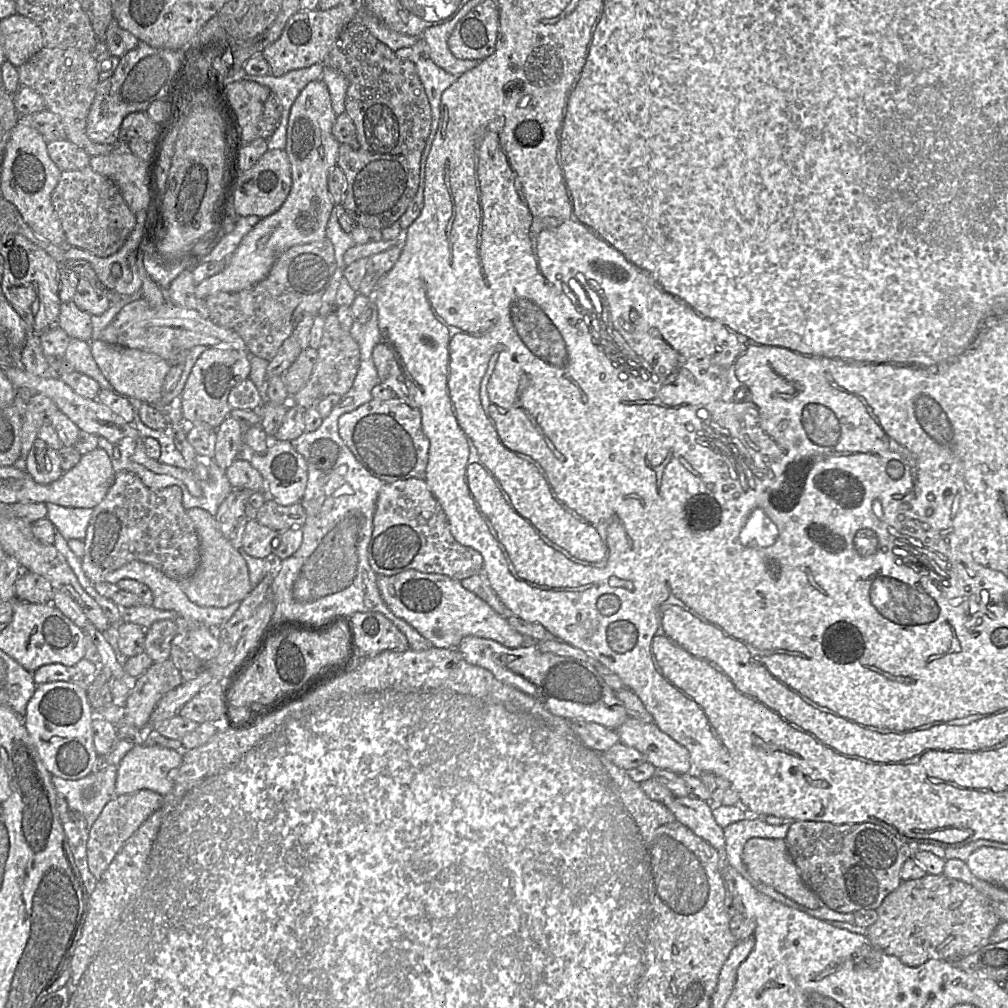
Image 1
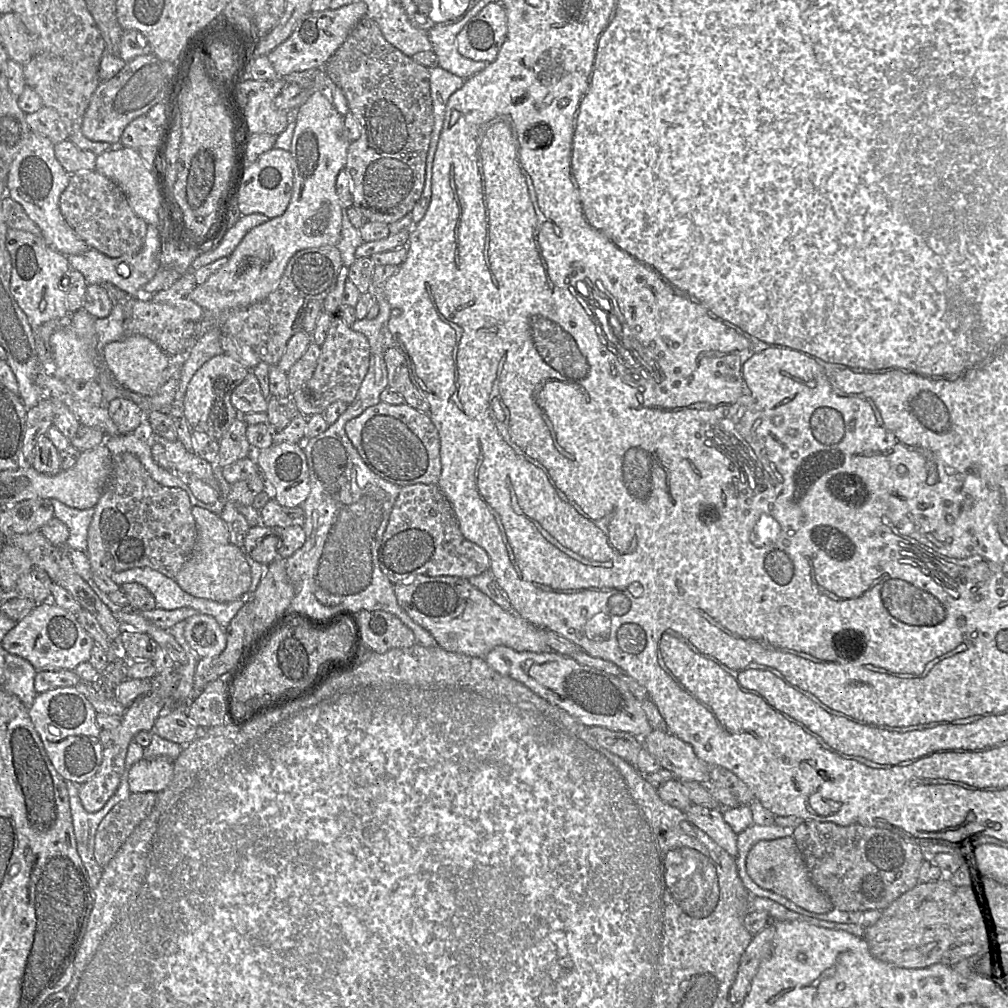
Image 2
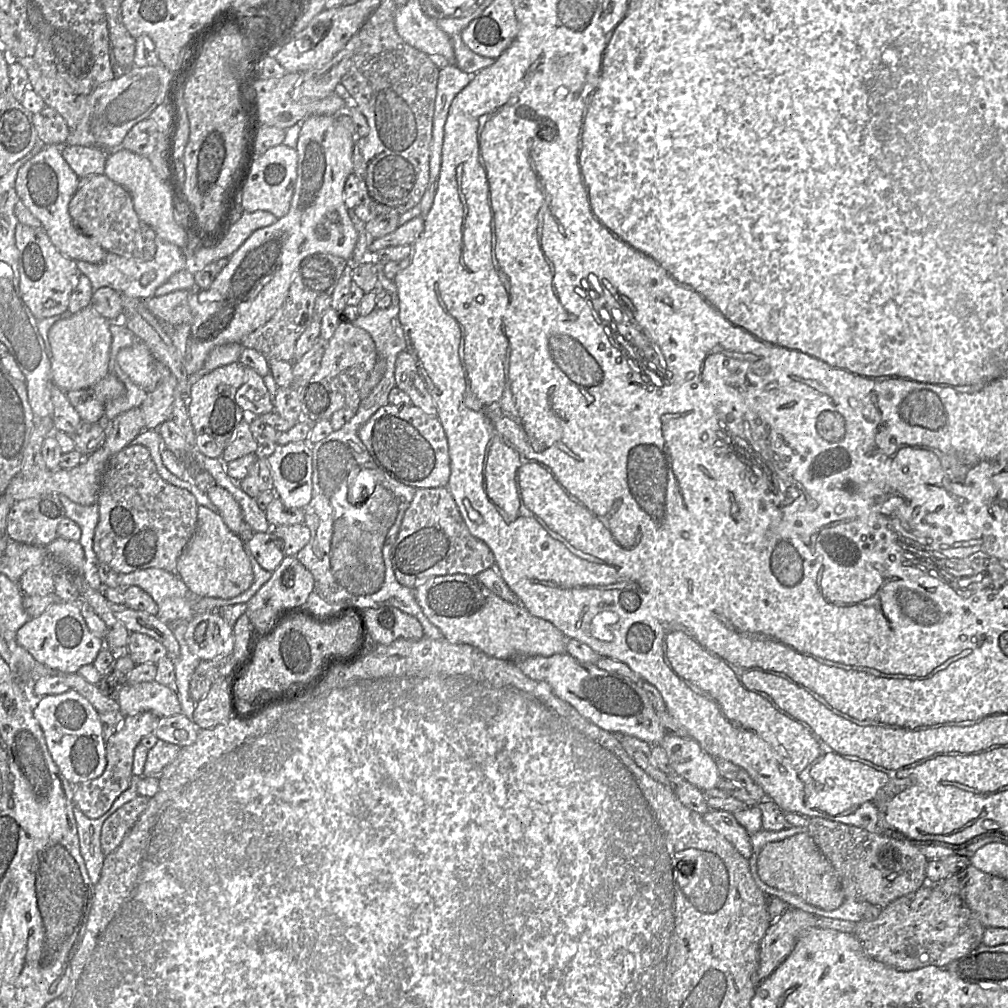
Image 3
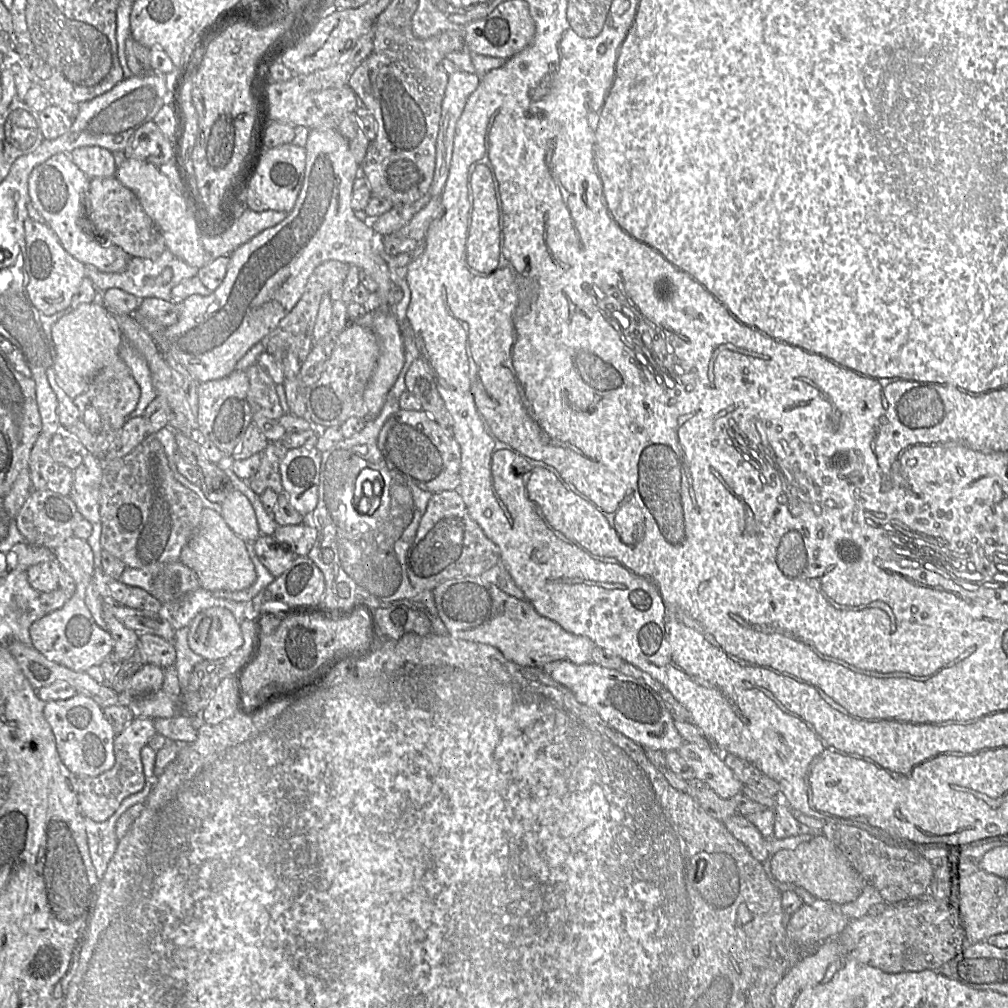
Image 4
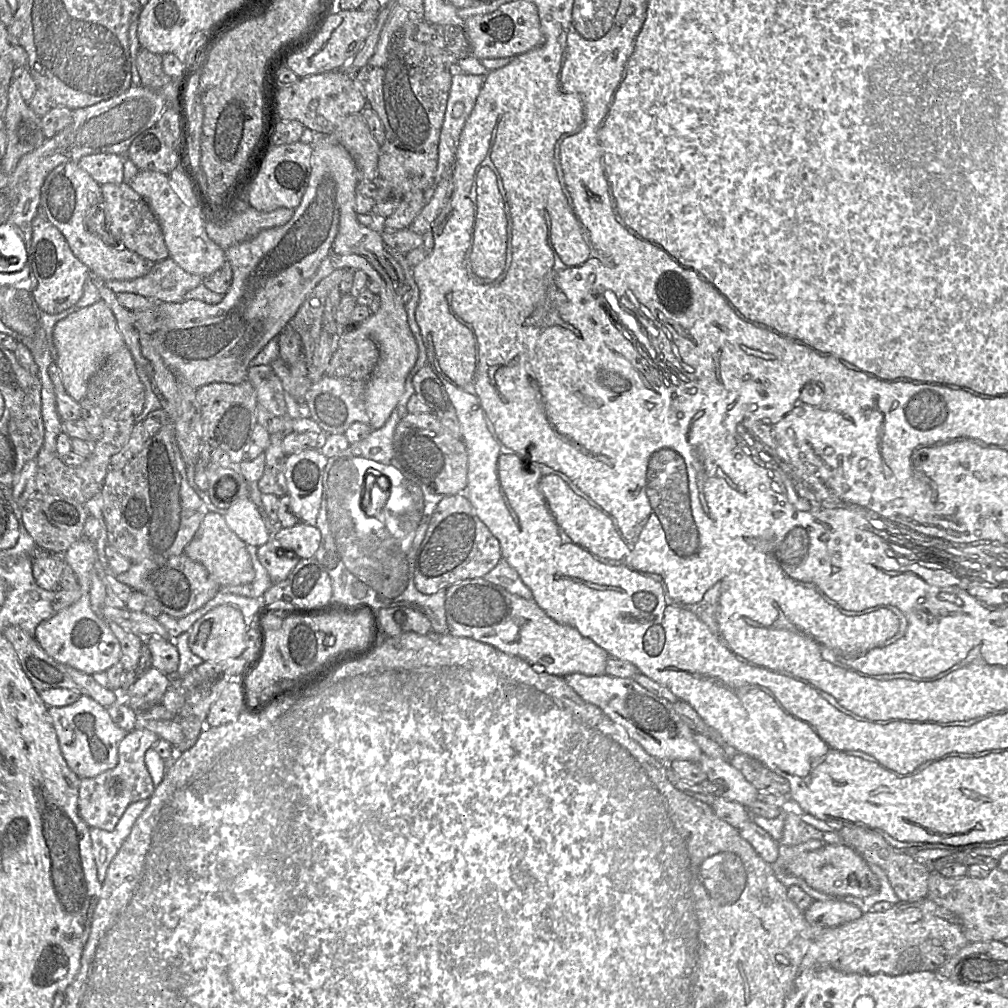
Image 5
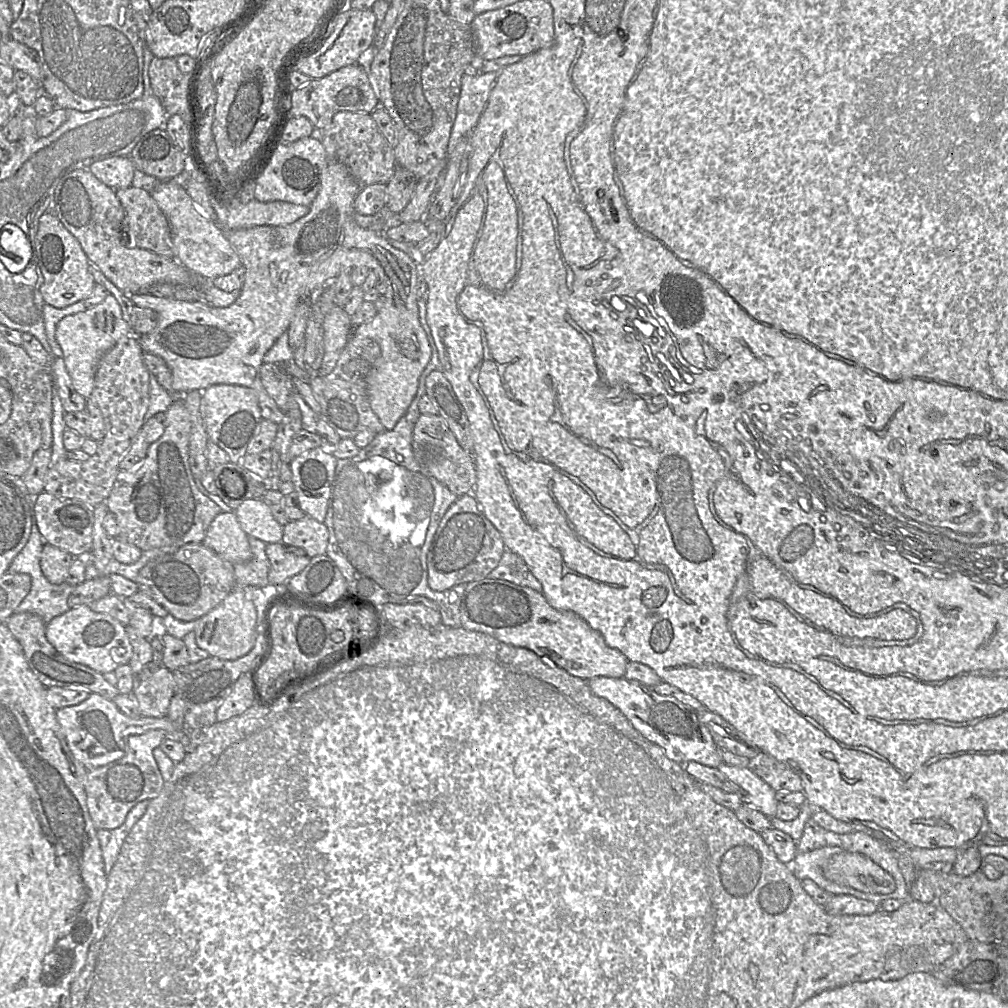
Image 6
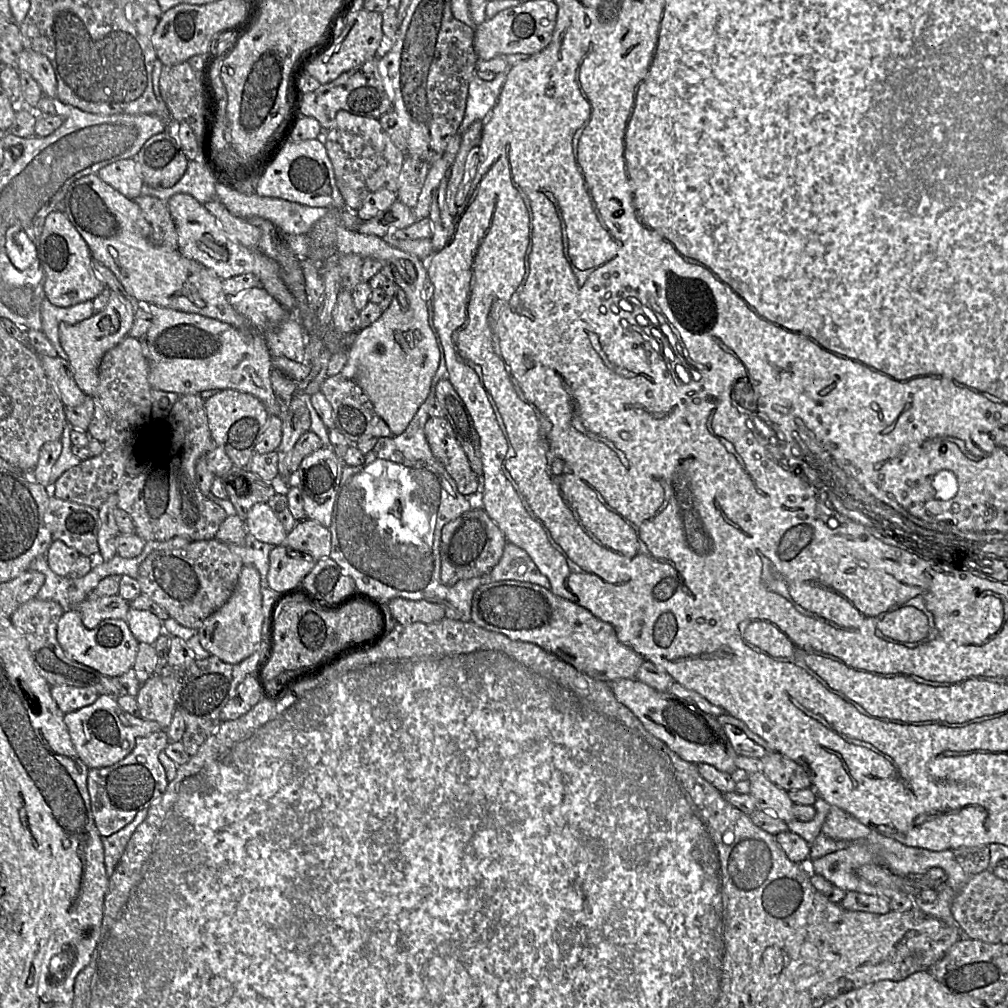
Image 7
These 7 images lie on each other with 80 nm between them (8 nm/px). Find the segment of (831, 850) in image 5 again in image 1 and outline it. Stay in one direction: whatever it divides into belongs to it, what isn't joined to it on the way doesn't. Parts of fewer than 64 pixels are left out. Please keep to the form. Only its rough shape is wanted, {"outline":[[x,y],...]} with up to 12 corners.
{"outline":[[748,839],[743,862],[755,880],[811,909],[785,839]]}

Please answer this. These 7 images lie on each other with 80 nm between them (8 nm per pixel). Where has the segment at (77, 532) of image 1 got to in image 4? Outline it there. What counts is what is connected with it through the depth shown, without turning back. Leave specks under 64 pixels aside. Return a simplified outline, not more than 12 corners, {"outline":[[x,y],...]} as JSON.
{"outline":[[84,453],[69,498],[92,526],[87,539],[101,568],[100,483],[103,463]]}

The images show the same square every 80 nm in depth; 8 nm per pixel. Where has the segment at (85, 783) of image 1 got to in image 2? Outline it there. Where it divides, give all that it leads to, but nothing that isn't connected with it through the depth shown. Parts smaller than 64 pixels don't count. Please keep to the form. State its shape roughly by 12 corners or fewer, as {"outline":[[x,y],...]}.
{"outline":[[128,771],[104,807],[87,812],[81,784],[66,783],[77,851],[94,890],[103,870],[94,856],[96,830],[131,794]]}

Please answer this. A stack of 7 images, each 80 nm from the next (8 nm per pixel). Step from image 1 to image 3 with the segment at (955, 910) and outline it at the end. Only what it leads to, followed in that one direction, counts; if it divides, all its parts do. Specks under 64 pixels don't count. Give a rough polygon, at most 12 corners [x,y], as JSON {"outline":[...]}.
{"outline":[[926,883],[852,934],[900,971],[982,944],[963,900]]}

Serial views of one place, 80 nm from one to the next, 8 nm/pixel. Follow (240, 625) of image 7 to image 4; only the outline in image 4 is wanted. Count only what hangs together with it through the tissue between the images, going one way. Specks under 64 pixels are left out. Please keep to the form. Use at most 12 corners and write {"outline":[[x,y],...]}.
{"outline":[[211,607],[188,625],[188,646],[204,660],[243,644],[239,622]]}

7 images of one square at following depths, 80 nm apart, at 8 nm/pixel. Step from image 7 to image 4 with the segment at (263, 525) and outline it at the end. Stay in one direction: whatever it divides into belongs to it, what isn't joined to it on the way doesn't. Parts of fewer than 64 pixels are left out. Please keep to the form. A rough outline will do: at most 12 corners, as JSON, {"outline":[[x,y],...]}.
{"outline":[[233,489],[220,504],[227,526],[245,542],[259,532],[247,497]]}

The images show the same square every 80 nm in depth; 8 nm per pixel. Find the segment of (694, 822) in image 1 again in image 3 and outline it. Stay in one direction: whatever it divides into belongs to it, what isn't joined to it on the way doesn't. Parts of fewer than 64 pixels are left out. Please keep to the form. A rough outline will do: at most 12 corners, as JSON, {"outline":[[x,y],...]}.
{"outline":[[709,810],[703,819],[745,858],[751,835],[732,812]]}

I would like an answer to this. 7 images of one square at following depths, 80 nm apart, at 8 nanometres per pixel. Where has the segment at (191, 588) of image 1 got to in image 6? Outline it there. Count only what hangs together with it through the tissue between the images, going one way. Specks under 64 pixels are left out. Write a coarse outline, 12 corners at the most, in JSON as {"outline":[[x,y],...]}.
{"outline":[[221,512],[202,544],[232,564],[252,558],[234,512]]}

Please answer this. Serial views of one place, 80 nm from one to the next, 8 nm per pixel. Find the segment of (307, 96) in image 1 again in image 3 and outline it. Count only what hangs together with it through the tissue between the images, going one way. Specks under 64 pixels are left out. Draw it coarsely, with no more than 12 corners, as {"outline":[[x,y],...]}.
{"outline":[[303,121],[289,212],[254,231],[173,344],[189,375],[284,303],[304,258],[350,262],[354,137]]}

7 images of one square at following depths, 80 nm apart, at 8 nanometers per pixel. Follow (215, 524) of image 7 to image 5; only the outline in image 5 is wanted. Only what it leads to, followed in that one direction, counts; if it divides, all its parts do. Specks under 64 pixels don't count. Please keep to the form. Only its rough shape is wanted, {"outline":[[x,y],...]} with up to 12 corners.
{"outline":[[170,420],[101,494],[132,564],[183,553],[209,512]]}

